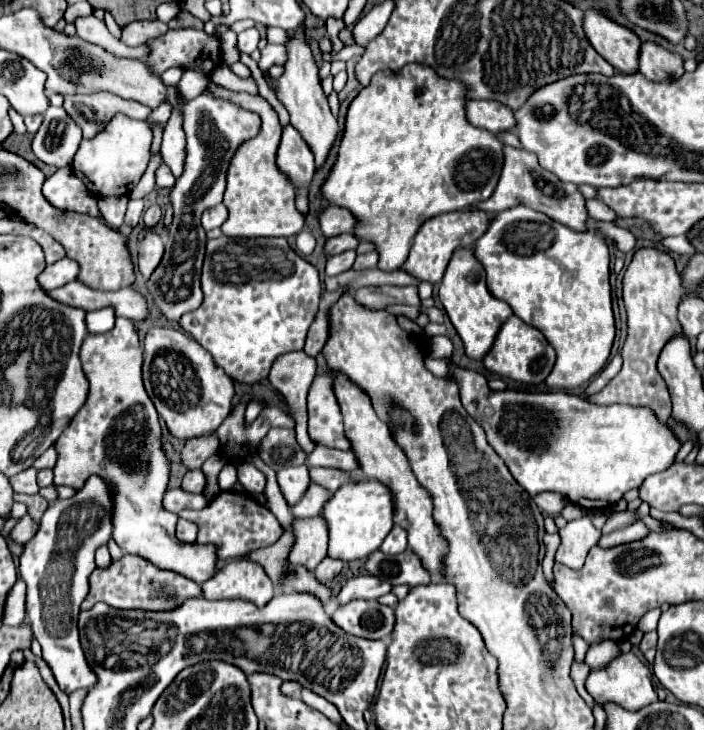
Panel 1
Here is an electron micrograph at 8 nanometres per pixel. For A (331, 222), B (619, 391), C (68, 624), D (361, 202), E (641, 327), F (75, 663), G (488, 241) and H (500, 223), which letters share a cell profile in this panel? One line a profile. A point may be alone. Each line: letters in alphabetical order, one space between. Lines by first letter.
A
B E
C F
D
G H

